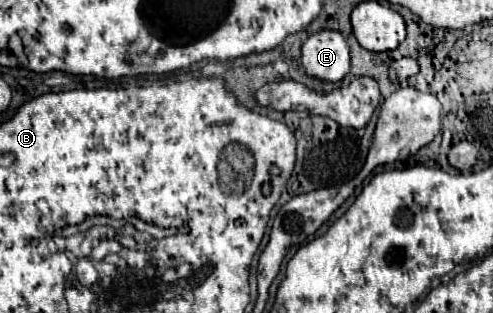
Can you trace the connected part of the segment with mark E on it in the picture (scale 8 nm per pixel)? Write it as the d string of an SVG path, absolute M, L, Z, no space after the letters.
M321 30L305 40L301 64L313 78L339 82L349 74L349 46L341 32Z

